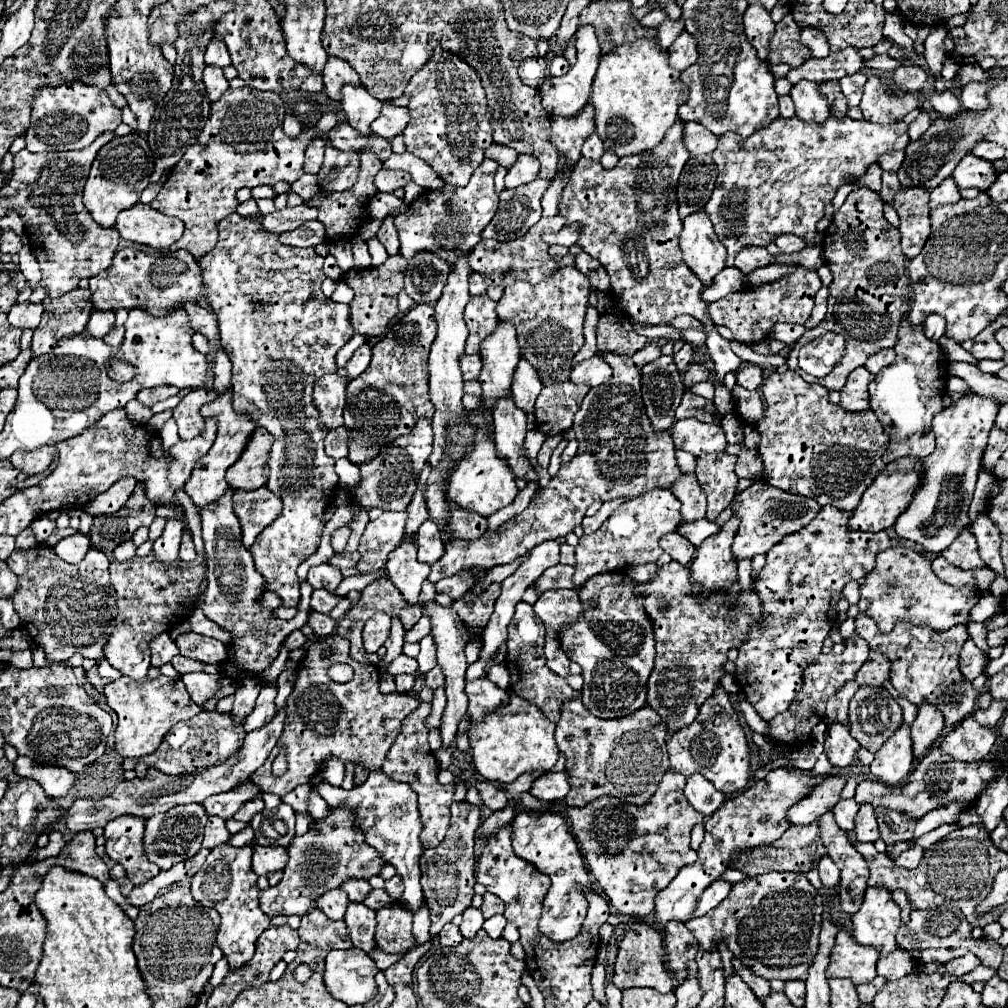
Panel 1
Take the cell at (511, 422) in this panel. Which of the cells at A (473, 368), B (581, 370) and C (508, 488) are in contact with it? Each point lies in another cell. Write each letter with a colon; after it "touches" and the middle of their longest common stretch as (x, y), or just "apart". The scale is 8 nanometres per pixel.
A: apart
B: apart
C: touches (501, 457)

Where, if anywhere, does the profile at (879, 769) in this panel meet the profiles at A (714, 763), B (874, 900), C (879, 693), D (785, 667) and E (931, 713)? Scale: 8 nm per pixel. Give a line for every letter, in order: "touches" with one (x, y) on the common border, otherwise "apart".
A: apart
B: apart
C: touches (888, 738)
D: apart
E: touches (912, 743)

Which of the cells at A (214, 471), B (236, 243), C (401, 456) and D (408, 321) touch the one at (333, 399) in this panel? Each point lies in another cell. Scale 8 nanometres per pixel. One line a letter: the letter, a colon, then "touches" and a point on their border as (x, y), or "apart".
A: apart
B: touches (313, 401)
C: apart
D: touches (345, 402)

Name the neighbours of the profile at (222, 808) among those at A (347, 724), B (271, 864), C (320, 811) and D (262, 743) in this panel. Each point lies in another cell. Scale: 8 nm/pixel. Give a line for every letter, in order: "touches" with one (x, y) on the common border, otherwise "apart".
A: touches (256, 784)
B: apart
C: apart
D: touches (225, 791)

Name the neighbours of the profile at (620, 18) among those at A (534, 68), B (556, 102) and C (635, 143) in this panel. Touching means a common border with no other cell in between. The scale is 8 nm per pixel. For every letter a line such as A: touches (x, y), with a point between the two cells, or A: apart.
A: apart
B: touches (595, 35)
C: touches (629, 41)

